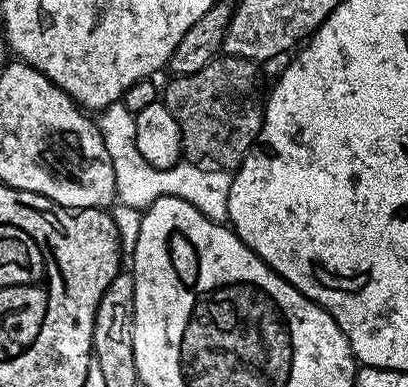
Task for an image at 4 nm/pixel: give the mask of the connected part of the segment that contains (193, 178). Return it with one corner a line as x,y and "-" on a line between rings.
109,108
103,111
101,118
104,119
98,122
105,152
109,154
109,163
113,165
115,197
118,202
143,211
150,204
154,204
154,200
162,196
174,196
194,204
194,208
198,208
198,212
205,214
210,221
227,223
232,174
226,170
198,168
183,160
170,168
154,168
146,164
146,160
138,156
138,150
134,144
134,128
129,124
134,117
133,111
120,109

